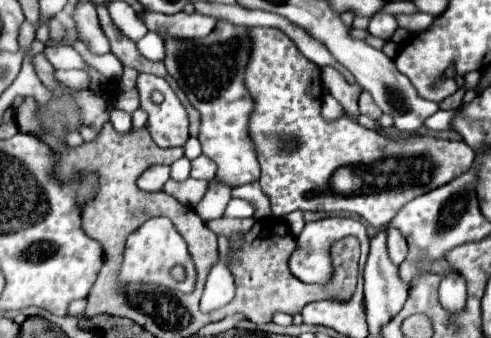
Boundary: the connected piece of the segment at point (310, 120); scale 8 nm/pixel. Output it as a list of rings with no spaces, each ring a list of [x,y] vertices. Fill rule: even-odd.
[[[252,27],[250,37],[254,47],[244,77],[256,103],[254,115],[250,117],[250,133],[262,167],[260,187],[270,199],[274,217],[286,217],[296,209],[324,209],[326,213],[356,213],[370,225],[384,227],[408,201],[446,185],[450,179],[470,169],[474,151],[464,141],[436,139],[428,135],[388,139],[352,119],[324,121],[320,117],[320,67],[308,61],[280,29]],[[338,167],[352,167],[358,175],[370,177],[372,191],[350,197],[334,193],[328,181]]]

